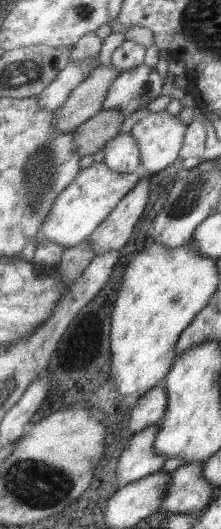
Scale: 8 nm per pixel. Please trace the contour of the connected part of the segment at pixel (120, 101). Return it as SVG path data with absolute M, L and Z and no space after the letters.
M144 64L121 71L107 88L101 110L117 110L124 121L160 96L163 81L155 69Z

